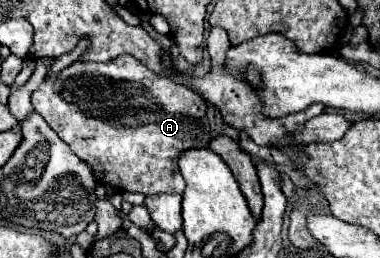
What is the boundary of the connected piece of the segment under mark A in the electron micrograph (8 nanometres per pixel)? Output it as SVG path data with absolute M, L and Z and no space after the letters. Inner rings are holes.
M123 54L111 62L83 62L77 60L57 74L51 74L33 94L33 108L51 124L51 128L61 136L63 142L87 164L91 164L93 174L99 184L111 184L117 190L131 190L145 196L159 192L185 190L185 180L179 172L179 154L189 148L205 148L211 140L211 128L207 120L207 104L203 98L175 84L141 64L137 58Z

